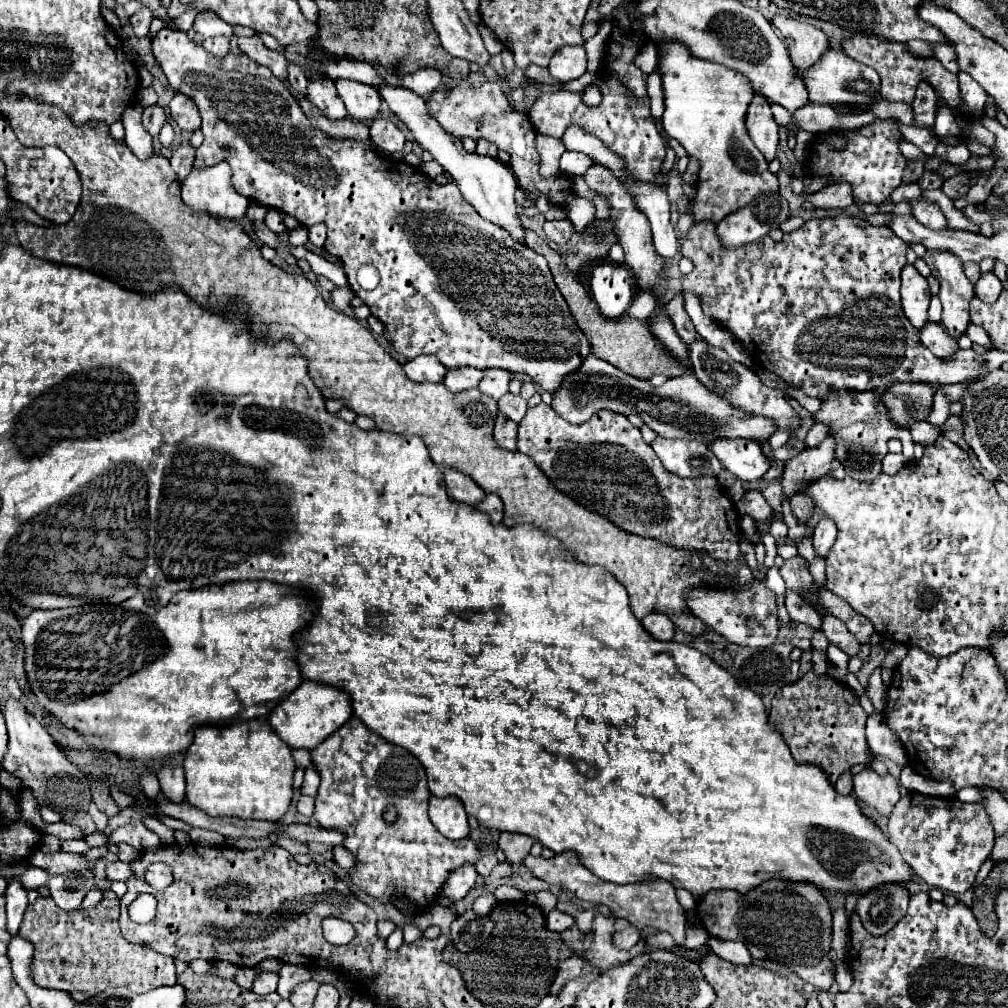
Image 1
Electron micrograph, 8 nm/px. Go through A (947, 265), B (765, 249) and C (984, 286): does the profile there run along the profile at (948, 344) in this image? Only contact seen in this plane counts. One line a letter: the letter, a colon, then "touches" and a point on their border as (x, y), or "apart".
A: touches (947, 331)
B: touches (931, 350)
C: apart

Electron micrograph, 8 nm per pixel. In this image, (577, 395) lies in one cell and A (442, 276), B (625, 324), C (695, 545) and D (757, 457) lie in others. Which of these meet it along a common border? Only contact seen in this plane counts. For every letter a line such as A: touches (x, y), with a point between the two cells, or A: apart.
A: touches (571, 372)
B: touches (617, 367)
C: touches (588, 418)
D: touches (736, 437)

